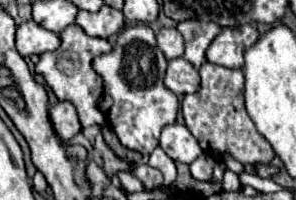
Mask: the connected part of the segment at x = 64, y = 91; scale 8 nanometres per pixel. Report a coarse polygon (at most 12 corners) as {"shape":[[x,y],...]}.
{"shape":[[69,25],[61,47],[35,65],[83,127],[103,125],[101,75],[93,59],[107,39]]}

